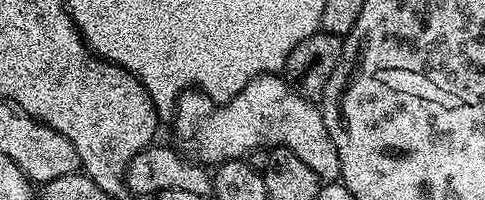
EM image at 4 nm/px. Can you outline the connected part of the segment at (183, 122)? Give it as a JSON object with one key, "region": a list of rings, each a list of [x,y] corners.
{"region":[[[261,74],[225,104],[216,104],[201,92],[181,94],[176,107],[177,118],[178,130],[194,145],[199,163],[221,164],[241,159],[251,152],[283,146],[296,152],[323,183],[341,179],[340,156],[336,144],[332,144],[332,136],[328,136],[328,128],[324,128],[321,109],[311,99],[296,93],[285,77],[278,74]]]}

